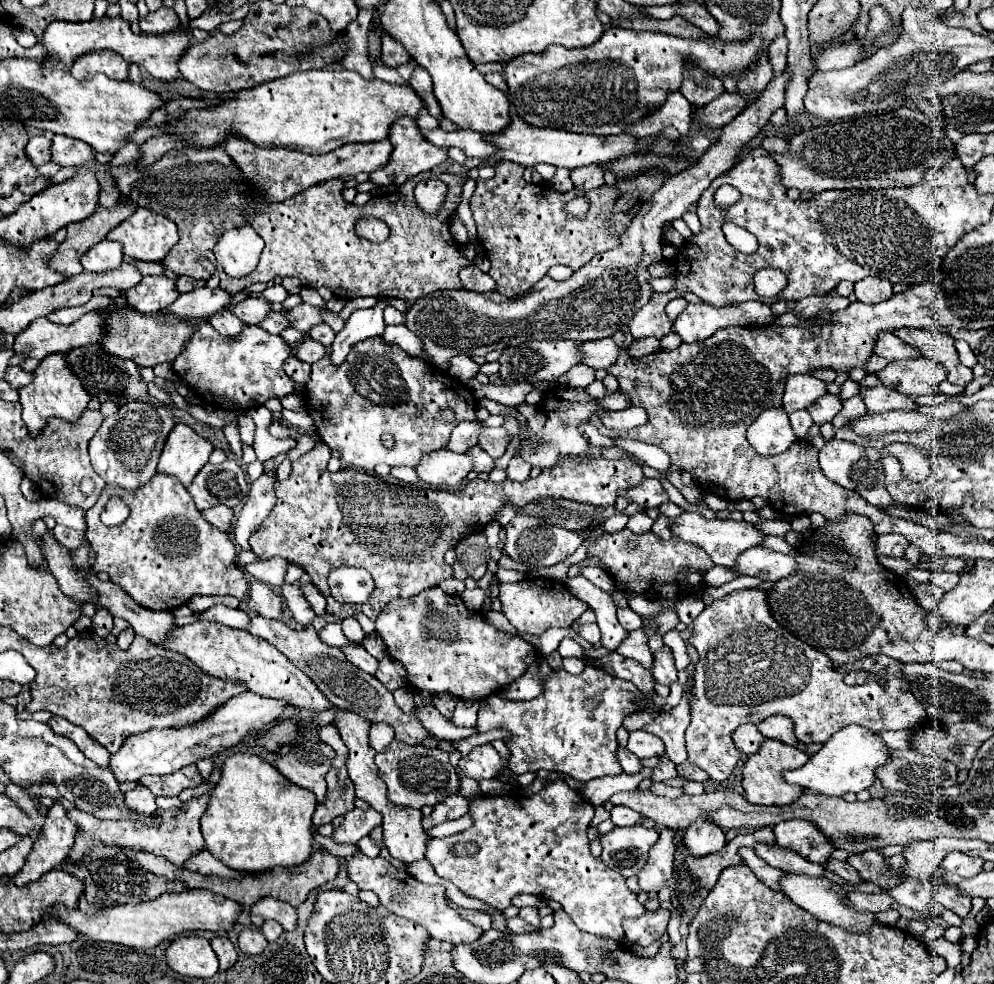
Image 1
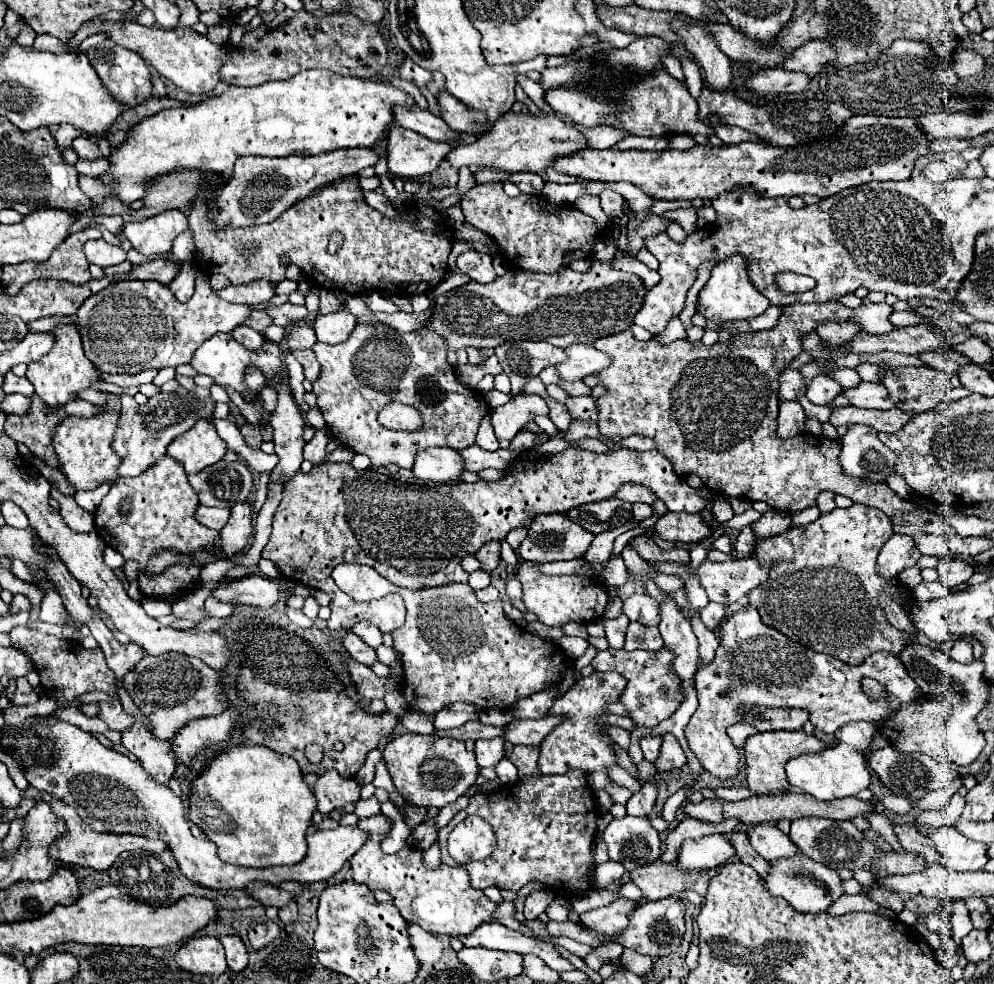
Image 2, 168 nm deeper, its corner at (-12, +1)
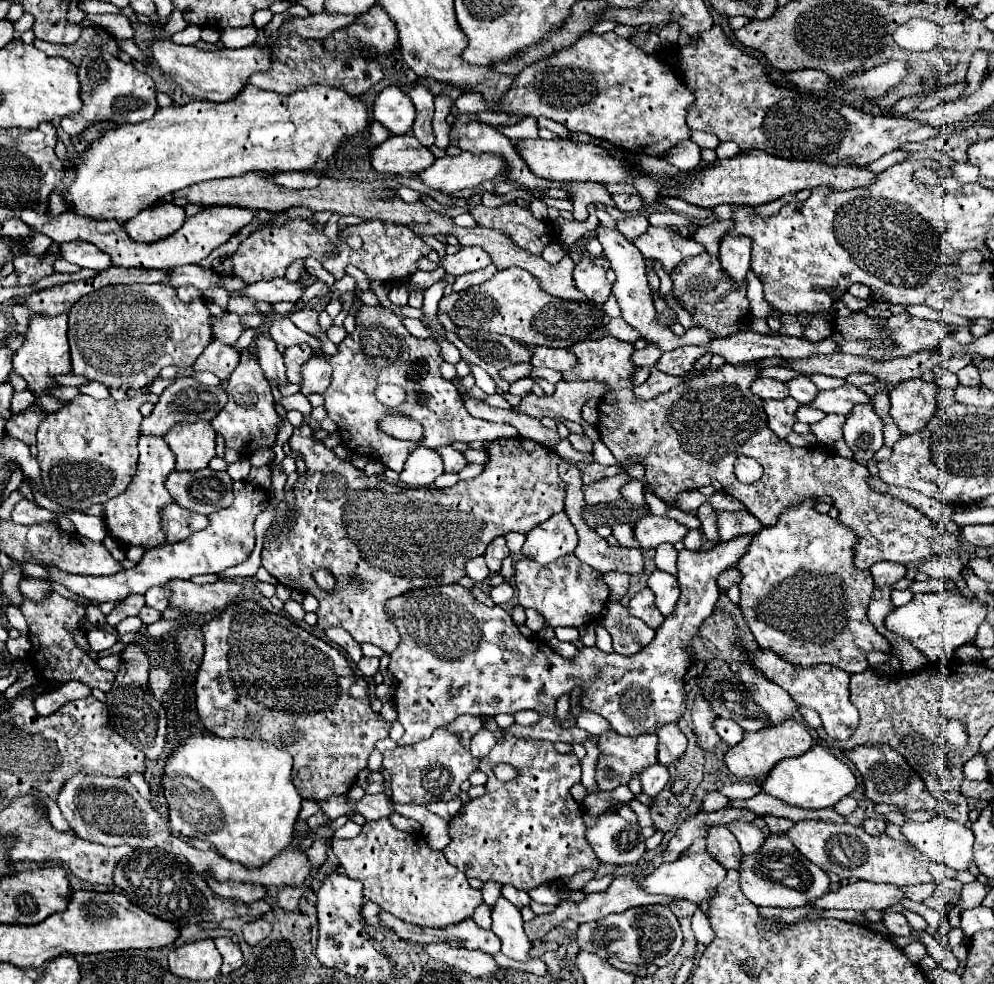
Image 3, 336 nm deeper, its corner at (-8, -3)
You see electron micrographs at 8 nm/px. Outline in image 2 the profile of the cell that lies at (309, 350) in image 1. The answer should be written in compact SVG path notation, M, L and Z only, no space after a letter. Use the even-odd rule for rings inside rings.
M300 323L300 325L288 329L286 341L288 341L288 349L290 349L290 351L310 349L310 347L316 343L316 335L314 335L314 331L312 331L308 325Z

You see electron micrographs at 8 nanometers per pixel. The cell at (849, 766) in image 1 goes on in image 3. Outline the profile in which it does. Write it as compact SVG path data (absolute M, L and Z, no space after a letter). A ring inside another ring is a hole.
M814 745L810 751L806 751L800 757L782 759L780 763L776 763L776 767L768 775L768 779L762 783L764 793L774 795L774 797L786 801L788 805L796 805L802 809L834 807L842 797L850 795L854 789L856 789L854 771L820 745Z

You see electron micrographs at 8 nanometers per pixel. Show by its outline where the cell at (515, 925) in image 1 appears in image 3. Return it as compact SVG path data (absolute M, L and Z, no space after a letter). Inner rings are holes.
M646 905L632 907L620 915L608 915L600 921L590 921L578 925L574 939L582 951L596 953L598 957L616 955L620 961L632 965L648 965L654 963L664 967L670 963L682 947L682 929L668 905Z

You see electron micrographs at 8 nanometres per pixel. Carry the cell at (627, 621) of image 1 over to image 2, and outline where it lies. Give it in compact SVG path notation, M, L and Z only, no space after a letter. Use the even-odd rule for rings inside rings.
M634 593L624 601L624 615L630 621L638 621L642 625L658 627L660 623L660 607L654 597L648 593Z

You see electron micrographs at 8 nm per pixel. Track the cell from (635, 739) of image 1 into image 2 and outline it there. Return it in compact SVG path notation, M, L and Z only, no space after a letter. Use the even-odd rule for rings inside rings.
M650 735L650 737L642 737L640 741L640 749L644 753L644 759L654 763L660 755L660 745L662 745L662 737L660 735Z

